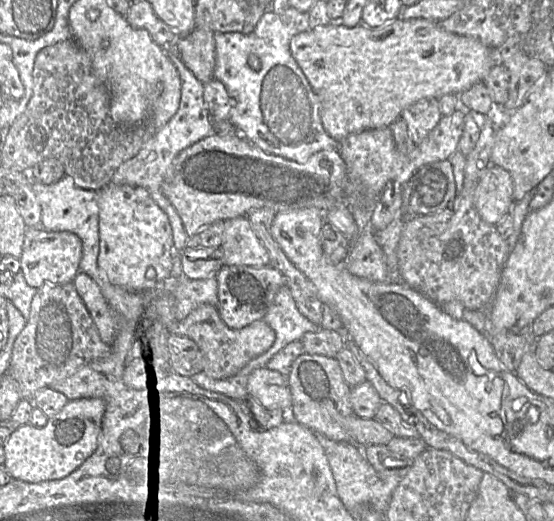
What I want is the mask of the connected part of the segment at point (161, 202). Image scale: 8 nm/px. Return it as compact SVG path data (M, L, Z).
M165 49L171 61L174 63L181 79L181 101L176 114L163 126L156 131L152 137L142 146L137 155L122 163L113 177L110 184L129 185L142 187L148 191L151 198L167 214L173 233L174 248L176 253L180 253L188 247L187 242L190 236L187 234L181 217L175 207L162 193L162 183L174 158L185 148L199 142L218 132L211 118L209 109L204 101L204 84L185 66L175 51Z

